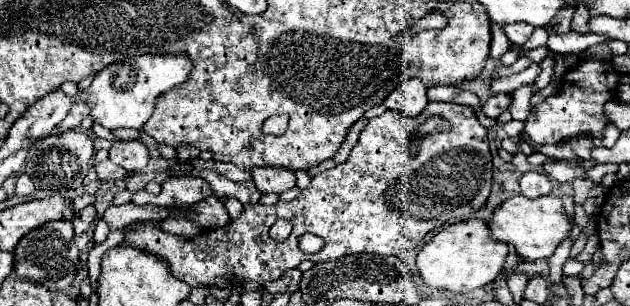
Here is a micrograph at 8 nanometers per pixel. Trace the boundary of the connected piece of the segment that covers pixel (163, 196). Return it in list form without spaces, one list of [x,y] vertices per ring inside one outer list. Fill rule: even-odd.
[[[170,176],[162,182],[162,192],[158,196],[146,193],[141,190],[132,196],[132,202],[136,205],[153,204],[156,206],[184,206],[194,204],[212,194],[212,188],[206,180],[196,176]]]

